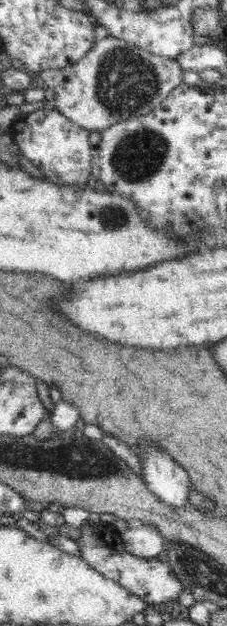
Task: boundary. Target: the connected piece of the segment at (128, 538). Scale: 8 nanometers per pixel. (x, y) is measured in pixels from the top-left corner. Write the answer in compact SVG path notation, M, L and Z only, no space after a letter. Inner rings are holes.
M131 525L122 535L124 548L135 557L149 559L163 553L163 535L154 525Z

